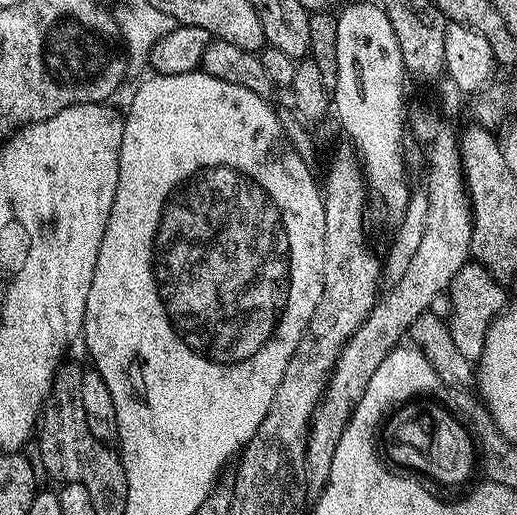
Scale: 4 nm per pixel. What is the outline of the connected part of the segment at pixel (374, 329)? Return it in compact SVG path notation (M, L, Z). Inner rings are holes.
M441 132L430 144L430 150L432 150L432 155L428 158L428 179L426 179L428 195L430 196L430 212L426 216L426 230L422 232L422 242L418 244L418 250L414 252L414 260L410 260L410 268L406 268L406 276L402 276L402 280L398 280L398 284L390 287L385 298L383 295L377 301L368 314L368 319L349 336L341 354L336 357L336 366L328 375L323 399L320 405L316 407L316 413L312 416L306 451L306 462L311 473L313 470L320 476L327 476L330 472L330 464L334 464L334 448L338 448L338 440L352 415L352 409L356 407L356 401L366 392L366 388L370 384L370 376L374 376L374 372L378 372L378 364L382 364L382 360L386 360L388 353L395 346L401 345L403 338L400 337L407 332L408 328L410 330L417 319L431 311L432 302L447 291L448 285L454 280L454 276L463 268L464 263L469 261L468 244L472 235L472 216L464 185L464 176L460 168L457 139L453 135L451 138L448 132Z

